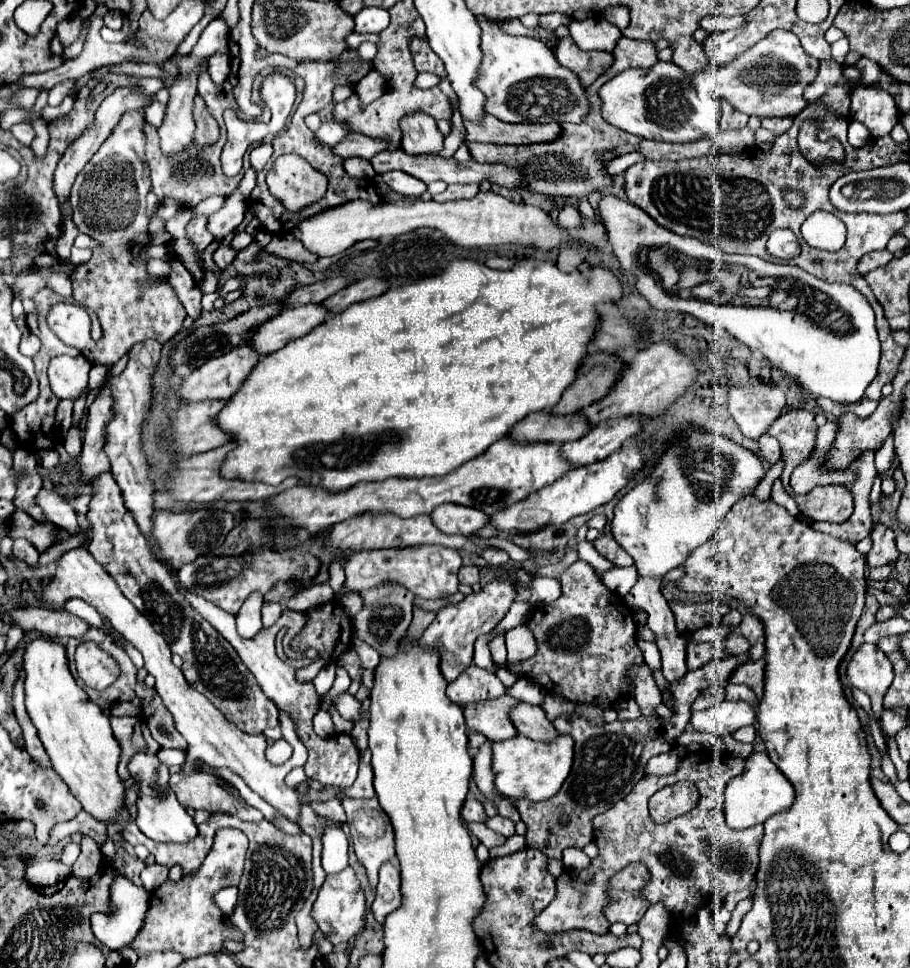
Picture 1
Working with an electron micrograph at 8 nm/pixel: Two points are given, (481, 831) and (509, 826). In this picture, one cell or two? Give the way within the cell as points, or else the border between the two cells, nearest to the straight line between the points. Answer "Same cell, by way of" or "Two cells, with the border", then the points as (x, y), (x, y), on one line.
Two cells, with the border (486, 823), (489, 829), (492, 829), (493, 831), (496, 831), (497, 833), (500, 833), (501, 835), (504, 835), (507, 838)

